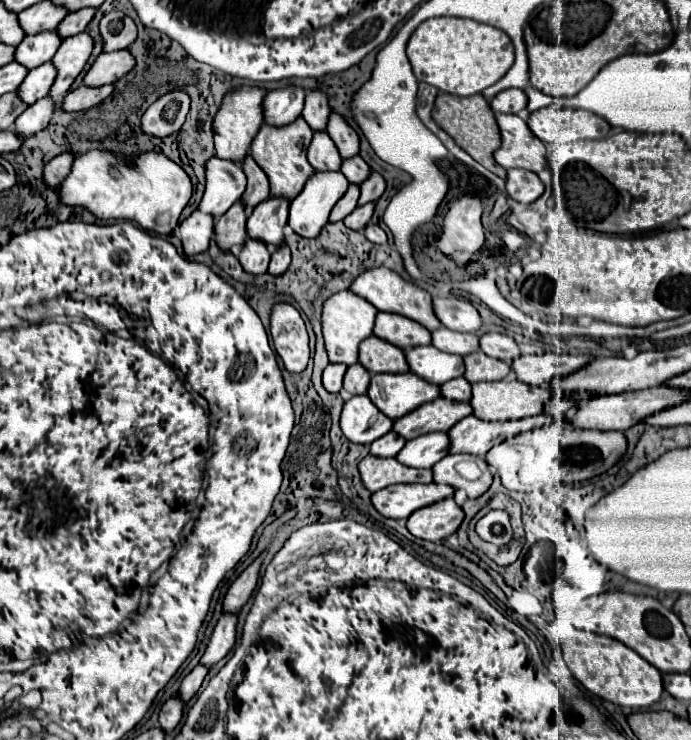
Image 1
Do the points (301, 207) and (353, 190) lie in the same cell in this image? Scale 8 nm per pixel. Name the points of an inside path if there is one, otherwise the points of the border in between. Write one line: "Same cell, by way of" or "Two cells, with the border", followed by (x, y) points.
Two cells, with the border (329, 223), (329, 217), (332, 208), (334, 208), (336, 202), (338, 202), (338, 200), (340, 200), (340, 198), (344, 196), (349, 184)

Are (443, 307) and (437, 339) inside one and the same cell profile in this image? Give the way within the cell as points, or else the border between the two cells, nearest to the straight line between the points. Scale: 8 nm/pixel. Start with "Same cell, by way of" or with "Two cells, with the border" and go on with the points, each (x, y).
Two cells, with the border (442, 327), (449, 328), (450, 330), (455, 330), (458, 332), (478, 333)

